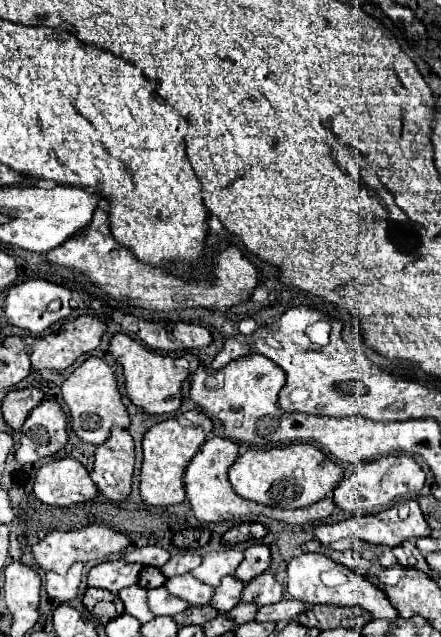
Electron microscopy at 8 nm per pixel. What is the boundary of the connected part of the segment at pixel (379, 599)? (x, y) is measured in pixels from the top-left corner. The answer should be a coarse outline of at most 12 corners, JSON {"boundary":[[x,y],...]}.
{"boundary":[[324,554],[288,562],[286,592],[304,604],[362,606],[398,618],[386,594]]}

